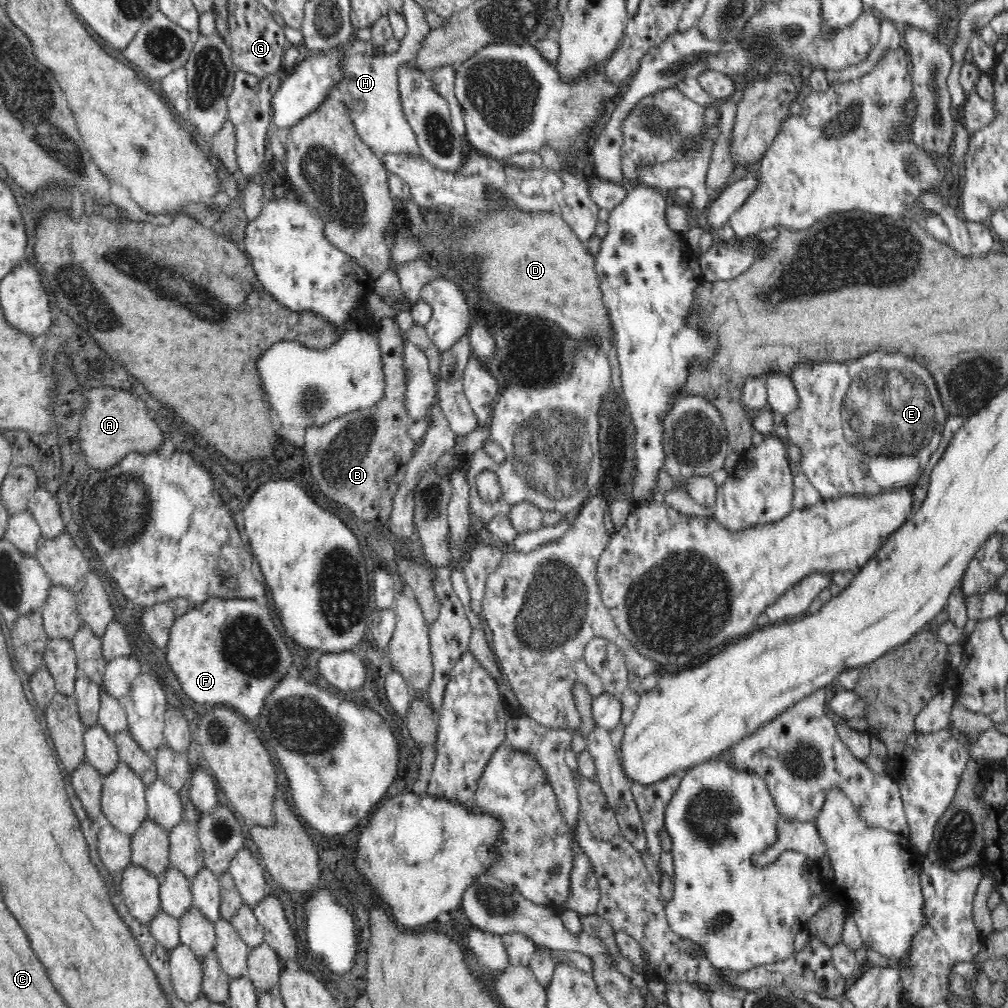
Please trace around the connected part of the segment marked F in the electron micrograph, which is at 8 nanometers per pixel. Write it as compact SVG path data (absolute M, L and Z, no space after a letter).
M212 597L176 618L166 644L166 660L186 696L198 704L228 704L256 720L274 686L290 674L292 654L272 622L270 608L255 599Z

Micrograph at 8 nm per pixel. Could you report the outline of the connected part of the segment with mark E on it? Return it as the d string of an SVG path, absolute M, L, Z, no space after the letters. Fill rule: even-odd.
M868 354L868 358L864 360L845 361L845 362L815 362L814 365L799 365L795 367L790 380L796 387L796 393L800 397L798 408L794 412L790 412L784 416L786 425L788 425L788 441L787 443L795 444L801 450L800 470L812 486L825 499L836 499L845 495L878 495L892 490L898 490L902 486L909 486L915 483L923 466L929 460L930 454L937 449L942 440L942 431L946 422L946 410L942 407L942 401L934 378L926 372L926 368L922 368L920 364L906 360L902 354Z

